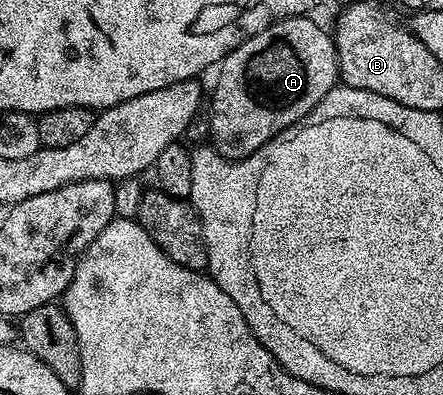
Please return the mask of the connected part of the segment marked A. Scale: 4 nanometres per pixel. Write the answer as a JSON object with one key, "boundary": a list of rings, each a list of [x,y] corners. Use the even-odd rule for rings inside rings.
{"boundary":[[[312,16],[284,17],[271,27],[248,37],[241,45],[236,45],[216,70],[217,82],[213,85],[213,98],[208,98],[209,133],[213,136],[212,148],[227,161],[242,161],[259,147],[263,147],[275,135],[303,119],[319,102],[331,92],[339,81],[337,67],[337,47],[329,37],[313,22]]]}

